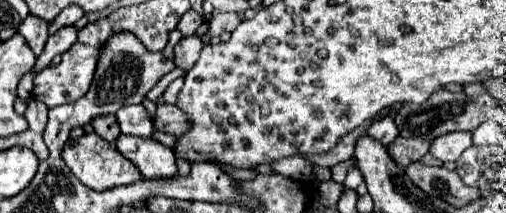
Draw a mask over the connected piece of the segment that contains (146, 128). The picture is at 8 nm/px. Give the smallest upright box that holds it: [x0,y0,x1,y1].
[118,105,154,137]

